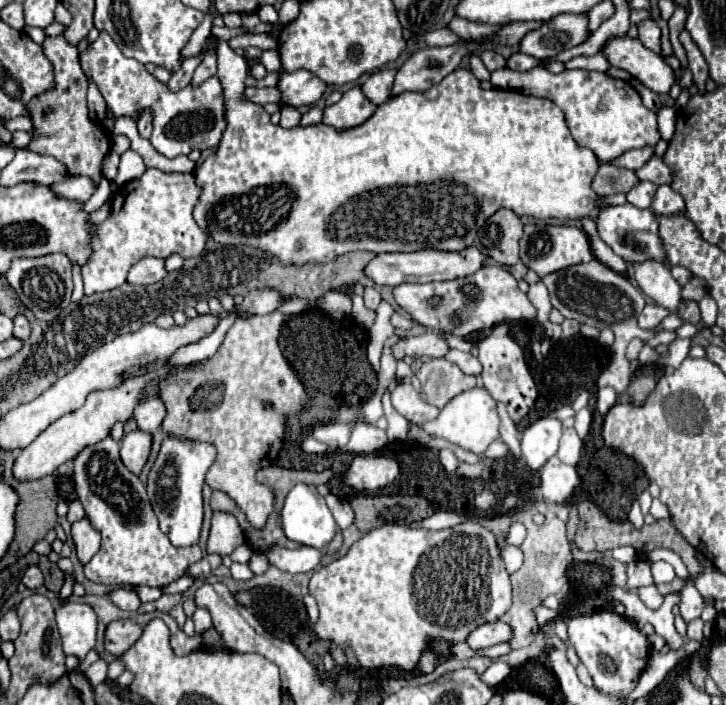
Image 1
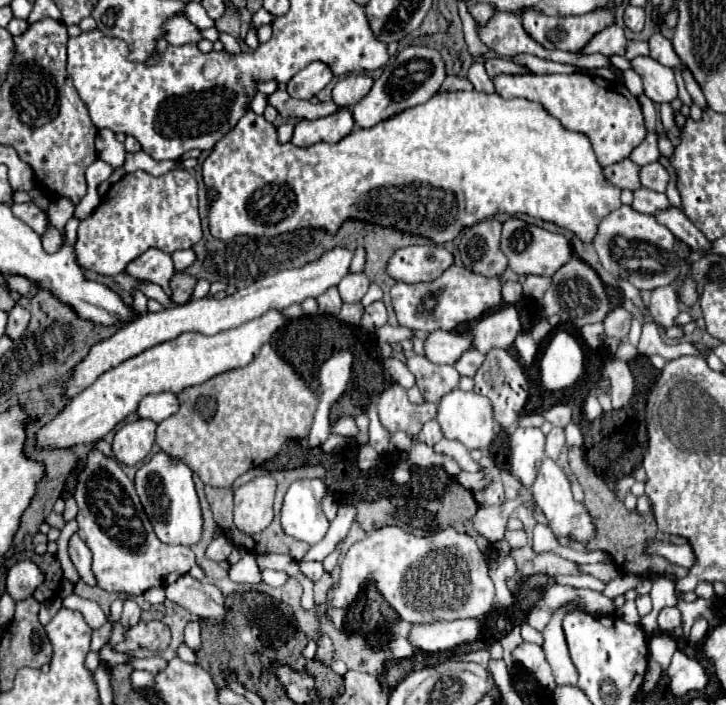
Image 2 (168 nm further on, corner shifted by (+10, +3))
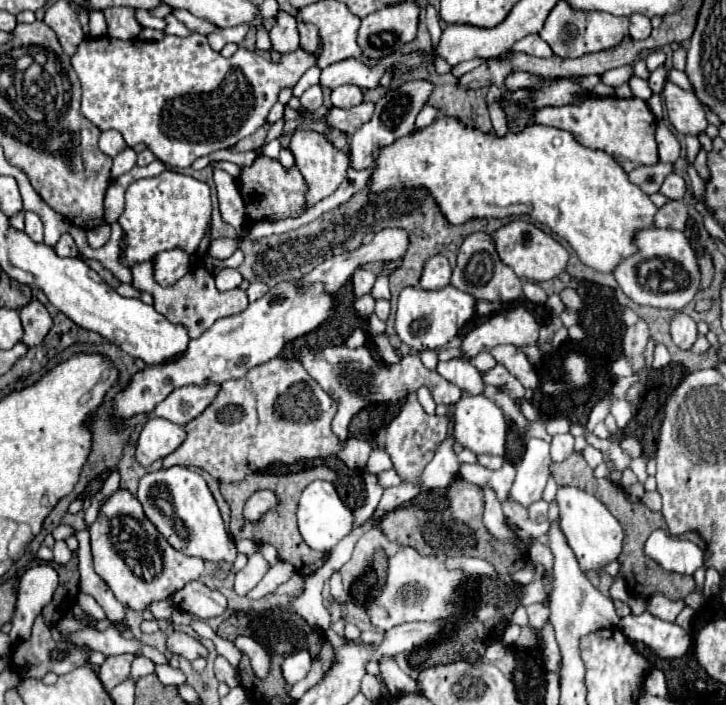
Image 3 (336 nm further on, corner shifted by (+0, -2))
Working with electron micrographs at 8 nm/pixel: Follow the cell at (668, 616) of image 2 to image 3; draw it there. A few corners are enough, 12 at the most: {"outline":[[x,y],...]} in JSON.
{"outline":[[643,612],[619,628],[661,658],[679,658],[691,634],[675,622]]}

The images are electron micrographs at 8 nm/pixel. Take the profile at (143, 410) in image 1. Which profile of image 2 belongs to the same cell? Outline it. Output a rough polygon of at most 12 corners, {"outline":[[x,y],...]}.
{"outline":[[171,391],[143,397],[139,417],[157,423],[179,411]]}

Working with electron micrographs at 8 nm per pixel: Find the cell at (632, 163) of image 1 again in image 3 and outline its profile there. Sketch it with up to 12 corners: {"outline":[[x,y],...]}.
{"outline":[[659,120],[659,160],[673,164],[679,158],[675,134]]}

